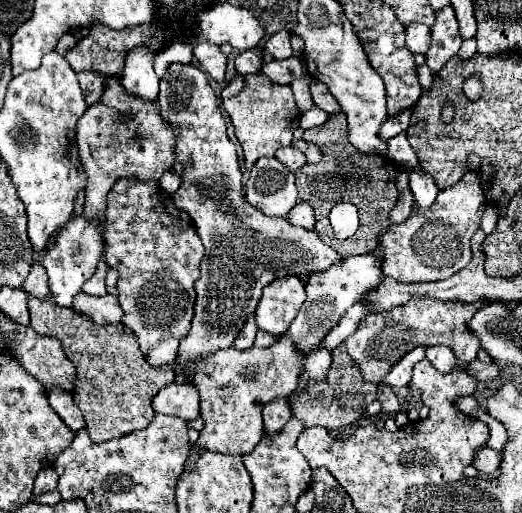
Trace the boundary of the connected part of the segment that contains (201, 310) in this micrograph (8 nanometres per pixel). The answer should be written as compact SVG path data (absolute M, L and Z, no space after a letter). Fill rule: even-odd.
M171 64L159 88L157 100L163 118L181 130L175 154L177 162L185 166L185 174L179 190L173 194L173 202L193 218L205 246L201 276L195 282L195 316L177 354L177 364L189 364L189 360L201 360L209 352L233 346L245 320L255 314L263 286L289 274L297 274L307 282L313 272L325 272L341 264L343 258L325 246L315 232L295 228L287 218L269 218L241 196L243 176L235 144L227 138L227 124L203 70L195 64Z

